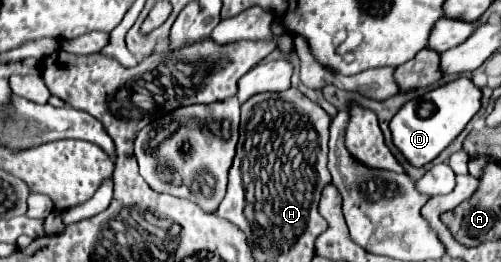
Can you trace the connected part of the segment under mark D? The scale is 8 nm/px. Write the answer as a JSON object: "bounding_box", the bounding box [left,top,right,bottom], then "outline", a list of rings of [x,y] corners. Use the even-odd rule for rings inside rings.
{"bounding_box":[390,76,482,166],"outline":[[[464,76],[444,86],[438,86],[434,90],[420,92],[412,100],[408,100],[390,122],[394,146],[414,166],[424,166],[432,162],[466,128],[472,116],[480,110],[480,98],[482,98],[480,88],[476,88],[474,82]]]}

